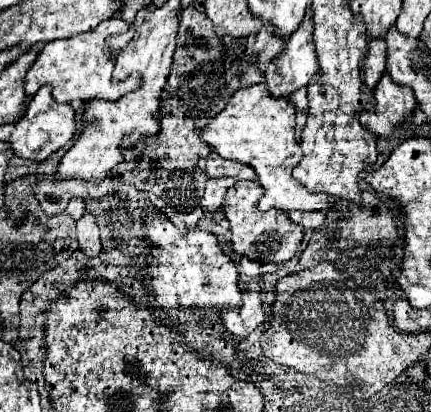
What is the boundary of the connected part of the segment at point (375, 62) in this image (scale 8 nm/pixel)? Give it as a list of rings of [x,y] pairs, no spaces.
[[[370,39],[368,53],[364,59],[364,83],[368,89],[374,89],[378,79],[384,73],[386,65],[386,43],[384,39]]]

